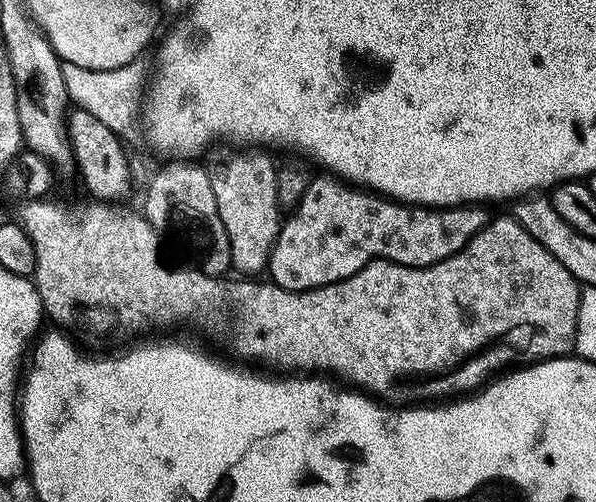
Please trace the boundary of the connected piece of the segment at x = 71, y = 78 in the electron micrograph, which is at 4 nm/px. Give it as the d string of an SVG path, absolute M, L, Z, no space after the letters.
M61 61L60 69L70 102L76 108L83 109L103 121L116 136L129 143L137 135L135 119L145 77L140 65L141 63L136 61L117 69L97 71Z

